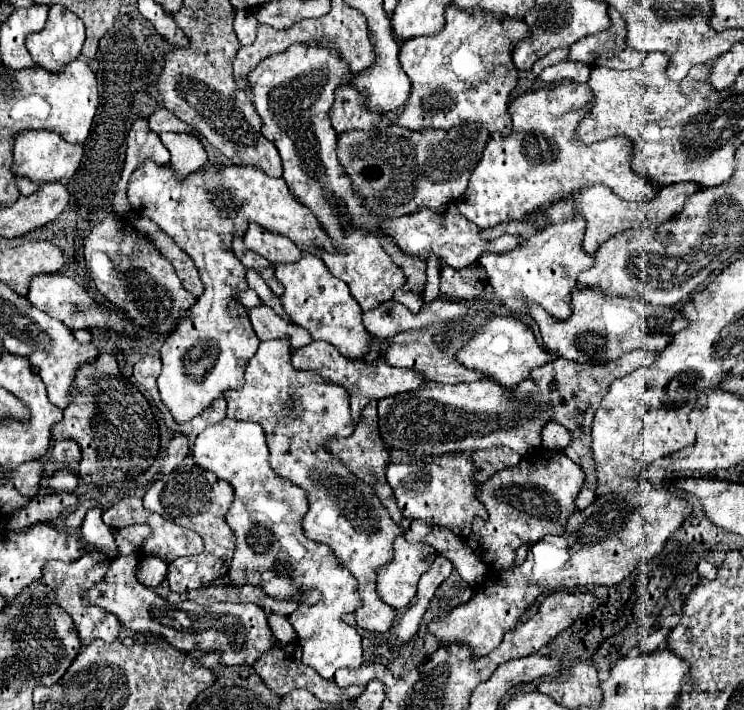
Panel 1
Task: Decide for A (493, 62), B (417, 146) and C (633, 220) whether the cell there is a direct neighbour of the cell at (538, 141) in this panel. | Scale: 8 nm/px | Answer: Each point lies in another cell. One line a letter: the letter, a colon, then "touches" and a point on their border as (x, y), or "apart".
A: touches (511, 124)
B: touches (474, 169)
C: touches (611, 191)

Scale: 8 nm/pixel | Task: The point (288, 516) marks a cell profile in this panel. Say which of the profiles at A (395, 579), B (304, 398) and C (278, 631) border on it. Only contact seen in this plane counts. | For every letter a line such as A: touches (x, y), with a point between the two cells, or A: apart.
A: apart
B: touches (306, 511)
C: touches (293, 628)

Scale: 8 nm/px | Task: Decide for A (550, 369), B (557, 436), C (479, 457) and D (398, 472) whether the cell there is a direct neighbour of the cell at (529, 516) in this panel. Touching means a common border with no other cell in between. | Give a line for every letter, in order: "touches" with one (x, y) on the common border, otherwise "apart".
A: touches (582, 472)
B: touches (551, 449)
C: touches (508, 466)
D: touches (481, 502)

